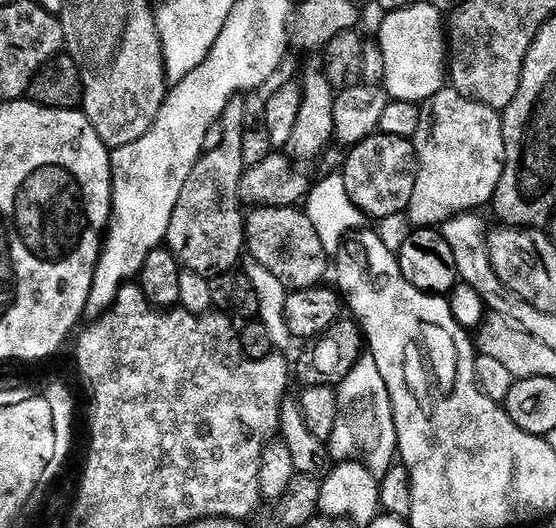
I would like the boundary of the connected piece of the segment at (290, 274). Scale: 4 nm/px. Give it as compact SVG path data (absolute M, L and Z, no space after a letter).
M297 207L288 209L254 208L245 220L245 244L252 260L282 281L286 290L315 289L322 284L325 268L331 261L325 258L327 247L320 242L319 234L312 226L305 211Z

